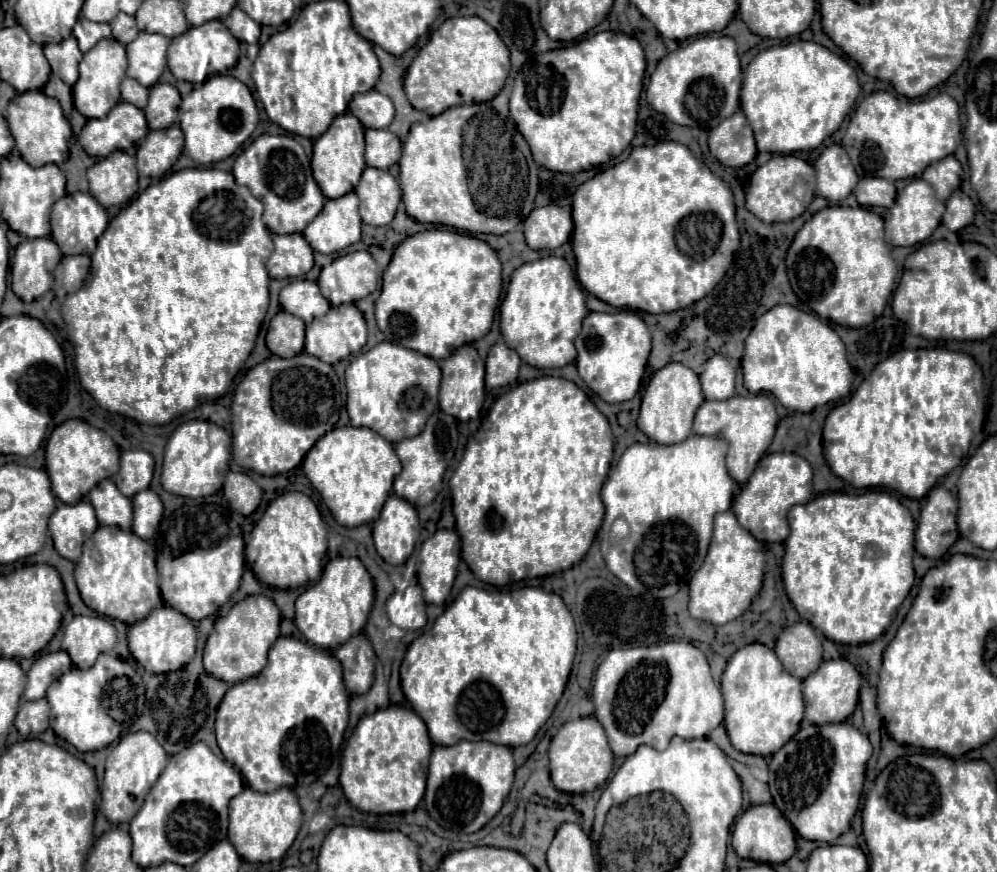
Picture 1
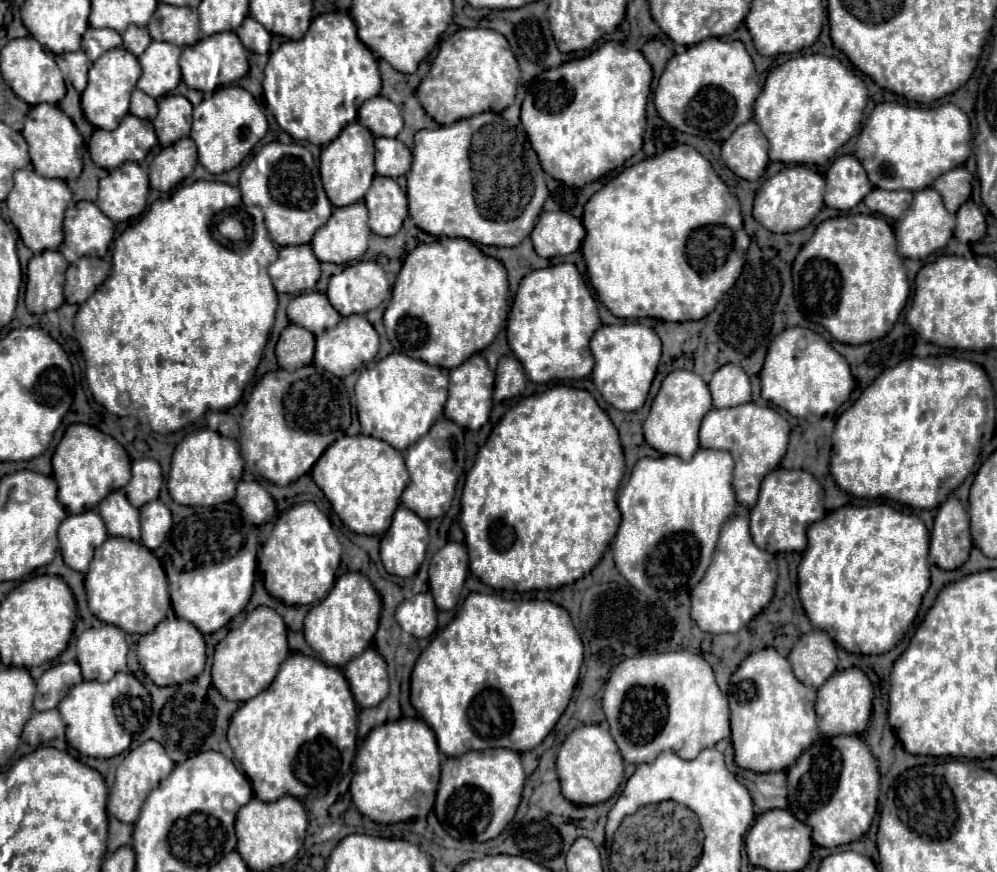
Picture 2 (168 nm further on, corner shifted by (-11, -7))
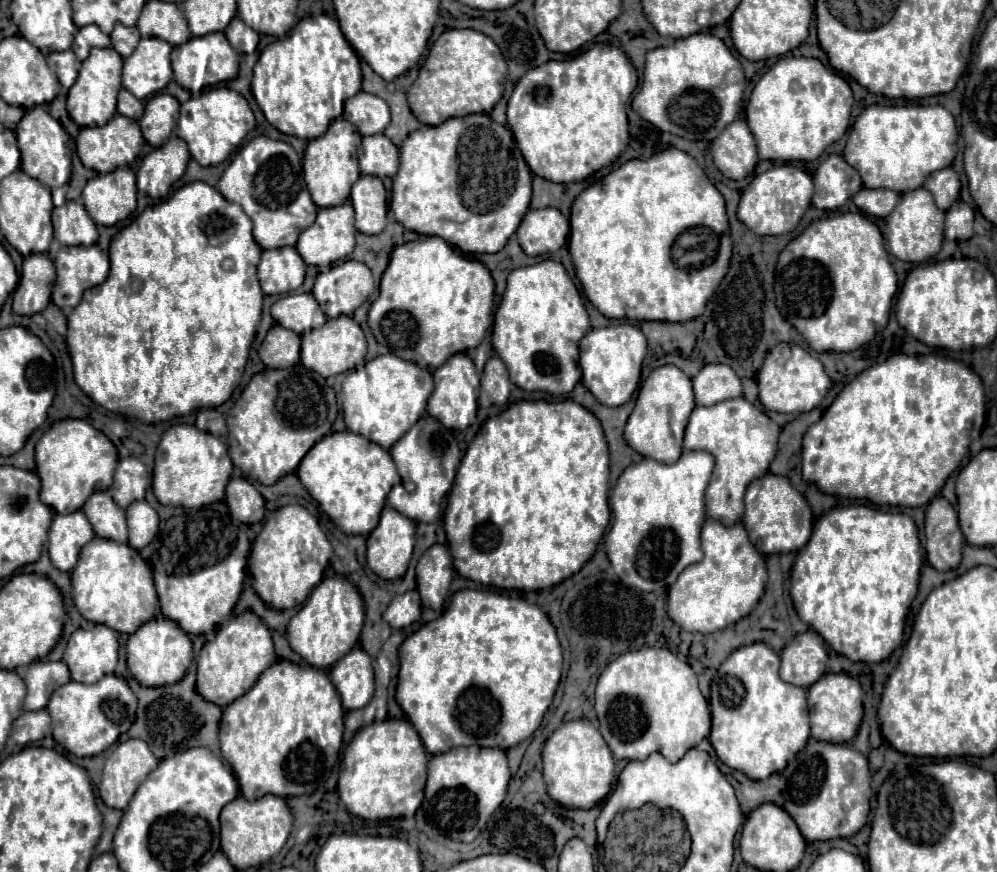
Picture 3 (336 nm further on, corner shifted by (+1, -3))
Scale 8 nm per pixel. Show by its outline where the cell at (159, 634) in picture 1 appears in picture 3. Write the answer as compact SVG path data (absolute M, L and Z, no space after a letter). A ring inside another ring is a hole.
M157 616L145 622L127 640L127 668L141 686L165 686L181 680L193 660L193 644L173 620Z

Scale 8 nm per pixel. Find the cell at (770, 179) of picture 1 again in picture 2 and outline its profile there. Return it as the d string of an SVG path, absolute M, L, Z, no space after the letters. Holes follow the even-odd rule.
M789 166L771 176L755 196L753 218L771 232L795 232L805 228L823 208L825 180L805 166Z

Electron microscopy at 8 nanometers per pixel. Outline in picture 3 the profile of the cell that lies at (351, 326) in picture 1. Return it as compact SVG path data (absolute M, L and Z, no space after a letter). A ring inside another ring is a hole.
M351 316L331 318L331 320L327 320L327 324L323 328L317 328L309 334L303 334L301 340L303 340L301 342L303 366L309 370L315 370L317 374L321 374L325 378L337 376L341 372L355 368L357 364L361 364L365 360L365 354L367 354L367 342L365 342L363 330L359 328L359 324Z

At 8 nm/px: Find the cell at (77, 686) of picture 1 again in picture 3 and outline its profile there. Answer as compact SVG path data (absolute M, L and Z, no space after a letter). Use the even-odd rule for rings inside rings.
M109 674L95 684L69 682L57 688L57 692L53 692L47 704L47 712L51 716L51 734L55 742L79 758L97 756L105 752L111 744L115 744L119 738L119 730L103 712L103 702L107 698L135 698L135 696L127 682L117 678L115 674Z

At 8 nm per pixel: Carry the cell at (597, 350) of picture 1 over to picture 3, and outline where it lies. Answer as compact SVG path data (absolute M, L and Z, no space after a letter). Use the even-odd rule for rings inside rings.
M631 324L621 326L607 326L589 330L581 338L581 372L583 384L591 390L591 394L605 406L621 406L631 400L633 392L639 386L641 378L641 364L647 352L647 338L643 332Z

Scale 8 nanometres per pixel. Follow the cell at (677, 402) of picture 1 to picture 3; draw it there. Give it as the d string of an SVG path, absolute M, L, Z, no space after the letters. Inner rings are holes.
M673 364L655 368L639 390L637 404L623 432L625 442L645 458L653 458L663 464L673 464L679 460L683 452L683 430L693 408L695 408L695 398L693 398L691 378Z

